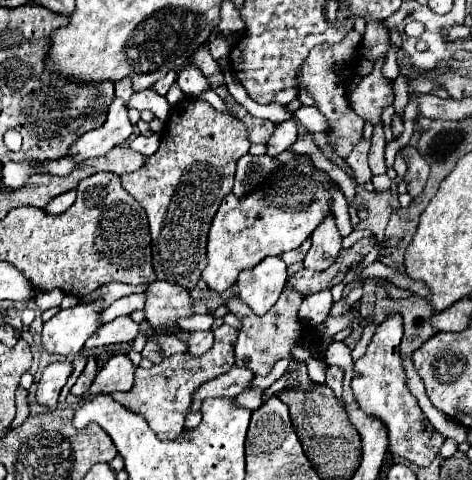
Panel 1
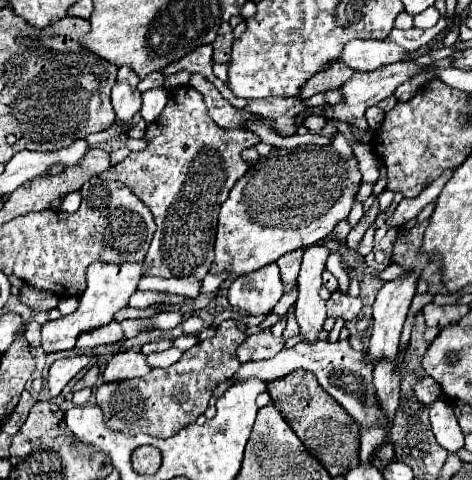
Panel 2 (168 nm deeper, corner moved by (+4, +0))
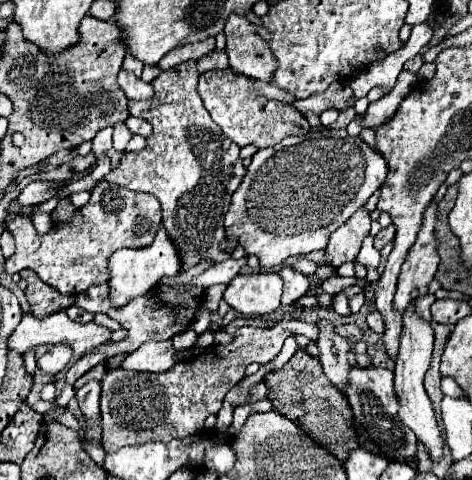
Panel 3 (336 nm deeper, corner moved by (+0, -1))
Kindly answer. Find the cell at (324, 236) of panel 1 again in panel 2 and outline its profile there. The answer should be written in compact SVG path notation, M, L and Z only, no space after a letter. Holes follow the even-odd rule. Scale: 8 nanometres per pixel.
M321 242L305 248L303 264L297 278L299 298L295 302L295 316L301 328L301 336L307 344L313 344L317 340L317 334L321 332L323 322L327 318L325 300L321 300L319 290L321 290L321 274L325 270L329 254L331 250Z

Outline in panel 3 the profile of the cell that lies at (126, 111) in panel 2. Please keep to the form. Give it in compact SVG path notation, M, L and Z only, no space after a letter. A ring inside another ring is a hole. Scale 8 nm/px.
M125 69L119 71L119 85L125 91L127 99L141 101L141 99L153 97L153 87L149 83L145 83L143 79L135 77L135 73L131 73L131 71L125 71Z

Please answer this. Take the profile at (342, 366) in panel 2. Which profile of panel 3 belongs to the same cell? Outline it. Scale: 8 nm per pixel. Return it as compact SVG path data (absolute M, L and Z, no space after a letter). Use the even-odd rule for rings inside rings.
M353 367L349 375L347 399L351 403L357 423L365 427L367 435L379 445L385 457L389 459L415 459L417 457L417 437L409 427L401 423L397 415L399 401L393 391L393 371L381 369L381 367L369 367L369 369Z

